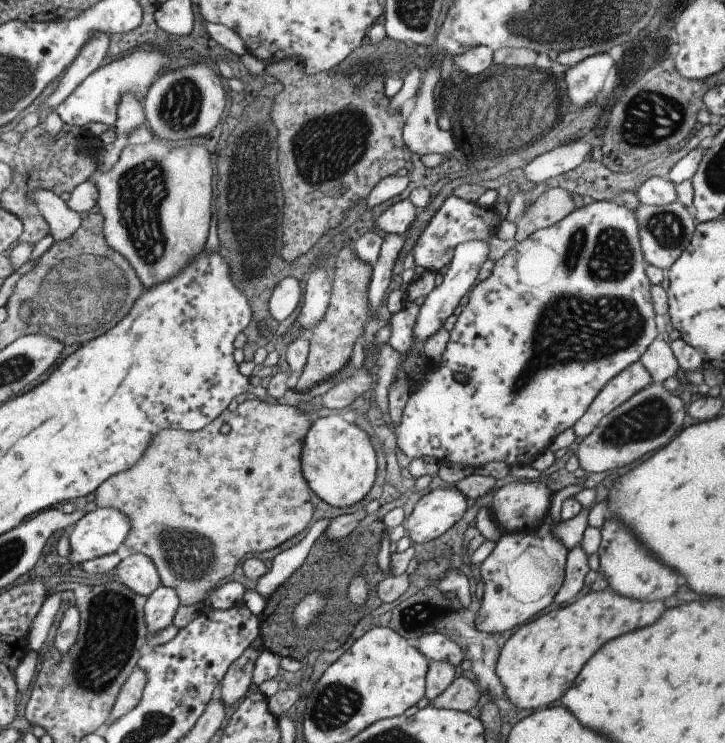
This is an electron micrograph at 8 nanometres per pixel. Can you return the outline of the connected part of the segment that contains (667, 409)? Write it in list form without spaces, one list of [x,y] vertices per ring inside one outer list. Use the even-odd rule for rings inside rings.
[[[652,382],[639,393],[631,396],[624,404],[600,419],[596,428],[580,442],[576,458],[579,467],[589,472],[606,472],[646,456],[666,446],[680,432],[684,424],[685,403],[673,396],[662,383]]]

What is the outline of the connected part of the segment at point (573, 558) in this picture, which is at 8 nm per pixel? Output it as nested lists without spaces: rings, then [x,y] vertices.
[[[578,544],[567,552],[567,565],[565,568],[565,577],[558,594],[554,601],[558,606],[566,605],[571,602],[578,594],[581,594],[585,588],[585,578],[588,571],[588,555],[583,546]]]

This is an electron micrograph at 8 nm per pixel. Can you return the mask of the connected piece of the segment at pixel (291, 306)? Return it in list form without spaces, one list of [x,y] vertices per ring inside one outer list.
[[[287,276],[280,280],[272,290],[268,301],[270,315],[278,322],[285,320],[300,304],[302,298],[302,288],[299,280],[292,276]]]

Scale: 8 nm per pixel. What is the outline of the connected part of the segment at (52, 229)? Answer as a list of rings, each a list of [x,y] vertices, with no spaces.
[[[36,187],[31,199],[49,224],[49,233],[55,241],[69,239],[82,224],[83,219],[61,197],[51,190]]]

